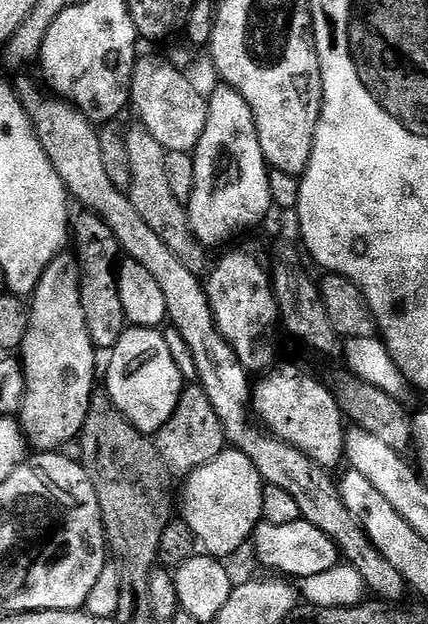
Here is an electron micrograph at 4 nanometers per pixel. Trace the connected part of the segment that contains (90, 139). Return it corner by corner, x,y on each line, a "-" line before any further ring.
30,77
16,81
16,92
34,125
34,134
40,139
40,147
44,147
44,155
48,155
50,168
60,175
67,194
86,208
83,210
99,217
110,228
112,235
116,235
119,250
131,262
144,267
159,283
167,303
169,324
180,331
184,343
188,343
188,351
192,351
192,359
196,359
197,384
202,386
208,399
212,399
212,407
216,407
216,415
220,415
227,442
252,461
266,485
288,491
288,495
296,499
302,520
312,523
312,527
320,527
320,531
324,531
324,535
336,543
345,564
363,577
365,588
375,598
398,599
404,590
400,571
396,571
396,567
392,567
392,563
388,563
388,559
384,559
384,555
380,555
380,551
371,545
362,525
348,511
348,507
344,507
344,499
338,493
335,478
330,478
331,474
308,459
308,455
256,423
252,416
251,376
238,361
230,345
218,334
214,316
210,314
210,305
206,302
203,282
200,277
198,281
197,275
190,270
193,268
181,261
167,247
164,239
160,239
160,235
156,235
156,231
152,231
152,227
140,219
140,211
132,207
129,196
118,189
112,179
108,179
104,159
100,156
100,139
95,122
86,118
69,100
58,95
45,97

